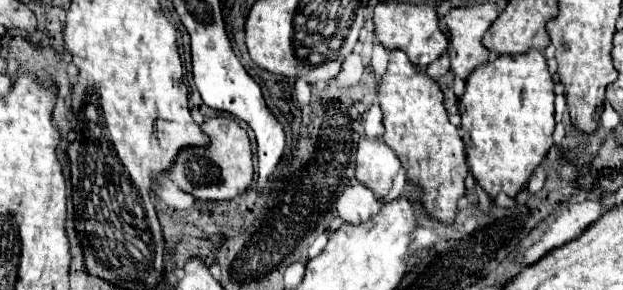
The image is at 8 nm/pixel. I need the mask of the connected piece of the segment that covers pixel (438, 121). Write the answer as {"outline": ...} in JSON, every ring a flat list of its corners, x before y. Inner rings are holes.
{"outline":[[393,49,389,53,389,67,385,75,381,77,379,83,379,93,377,93,381,111,383,111,383,141,397,153,401,159,403,167,407,169,407,177,425,189,425,195,421,197,427,211,437,217,439,221,451,223,455,219,455,209,459,197,465,193,465,175,467,175,467,163,465,163,465,147,463,141,457,133,457,127,449,123,449,115,443,107,443,91,435,79,427,75,427,69,421,69,409,61,409,57,401,49]]}

